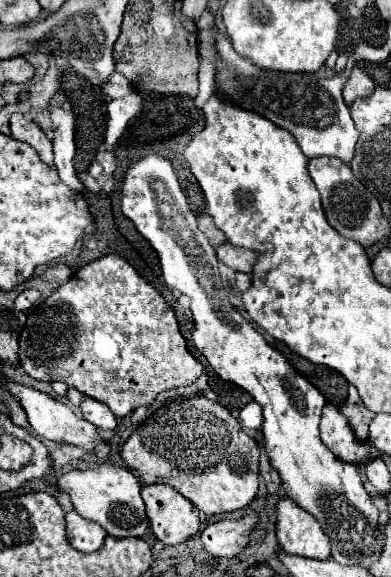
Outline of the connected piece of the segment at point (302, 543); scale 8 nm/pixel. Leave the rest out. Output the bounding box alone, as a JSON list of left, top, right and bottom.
[275,497,331,559]

